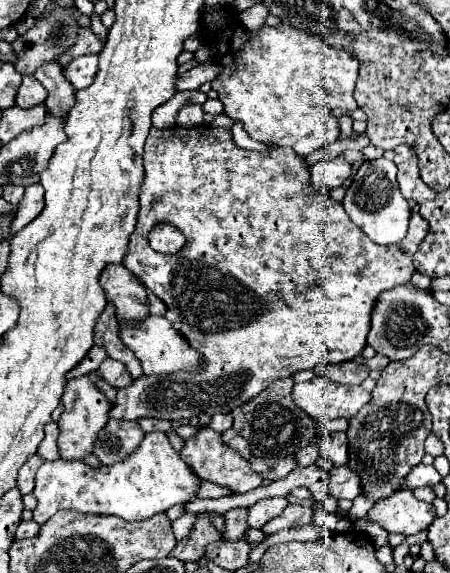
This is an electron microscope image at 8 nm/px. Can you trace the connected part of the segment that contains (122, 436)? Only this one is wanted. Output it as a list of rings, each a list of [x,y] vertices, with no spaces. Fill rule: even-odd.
[[[110,419],[98,435],[94,455],[102,461],[102,465],[118,463],[136,451],[136,445],[140,445],[140,439],[144,439],[144,435],[146,433],[136,421]]]

